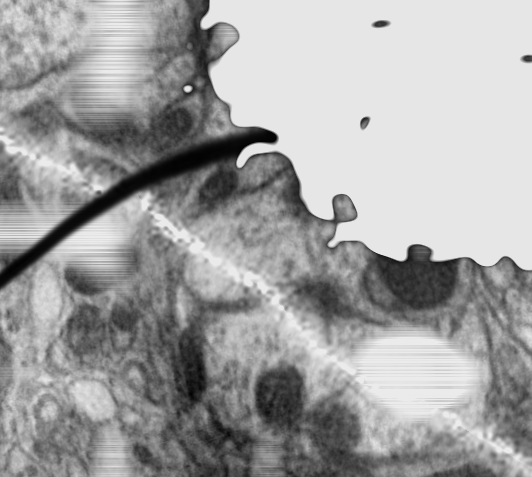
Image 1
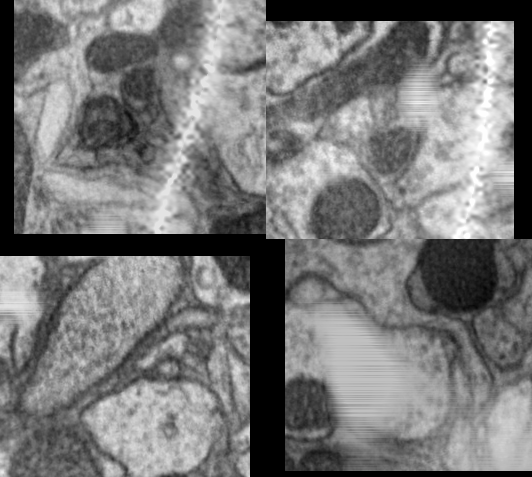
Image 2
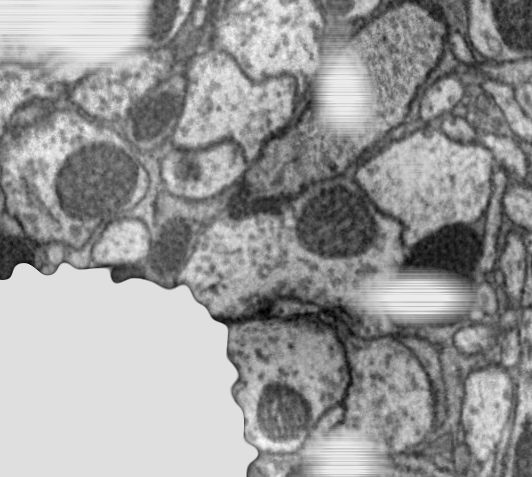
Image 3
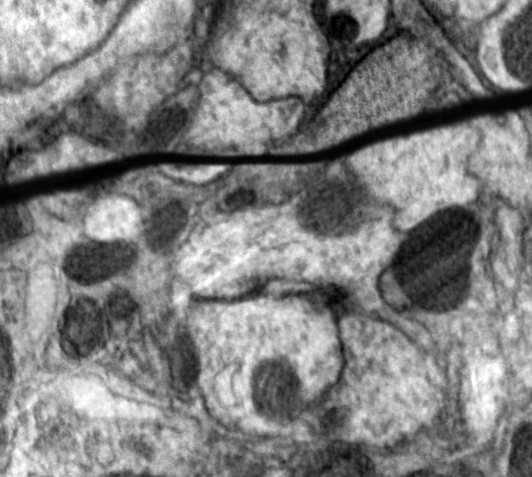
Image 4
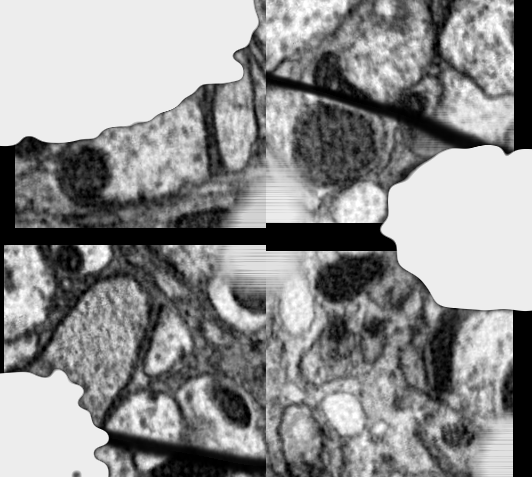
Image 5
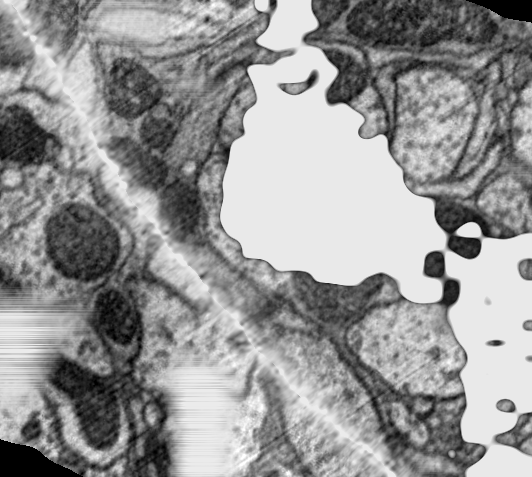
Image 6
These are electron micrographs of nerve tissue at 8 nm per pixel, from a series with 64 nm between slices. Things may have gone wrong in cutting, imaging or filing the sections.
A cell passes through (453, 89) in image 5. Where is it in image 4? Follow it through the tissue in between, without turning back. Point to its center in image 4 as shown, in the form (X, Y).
(227, 118)

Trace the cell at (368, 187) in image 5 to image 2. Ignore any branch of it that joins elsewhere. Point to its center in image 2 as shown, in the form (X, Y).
(141, 17)

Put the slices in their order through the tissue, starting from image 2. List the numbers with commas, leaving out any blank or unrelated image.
2, 6, 3, 4, 1, 5

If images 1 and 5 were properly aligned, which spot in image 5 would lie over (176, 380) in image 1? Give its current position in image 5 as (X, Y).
(424, 385)

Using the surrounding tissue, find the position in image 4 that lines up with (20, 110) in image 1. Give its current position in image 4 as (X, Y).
(24, 116)

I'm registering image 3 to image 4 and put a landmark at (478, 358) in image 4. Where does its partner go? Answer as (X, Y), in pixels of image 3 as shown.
(481, 369)

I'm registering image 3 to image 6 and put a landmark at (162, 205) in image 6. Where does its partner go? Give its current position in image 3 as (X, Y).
(151, 253)

